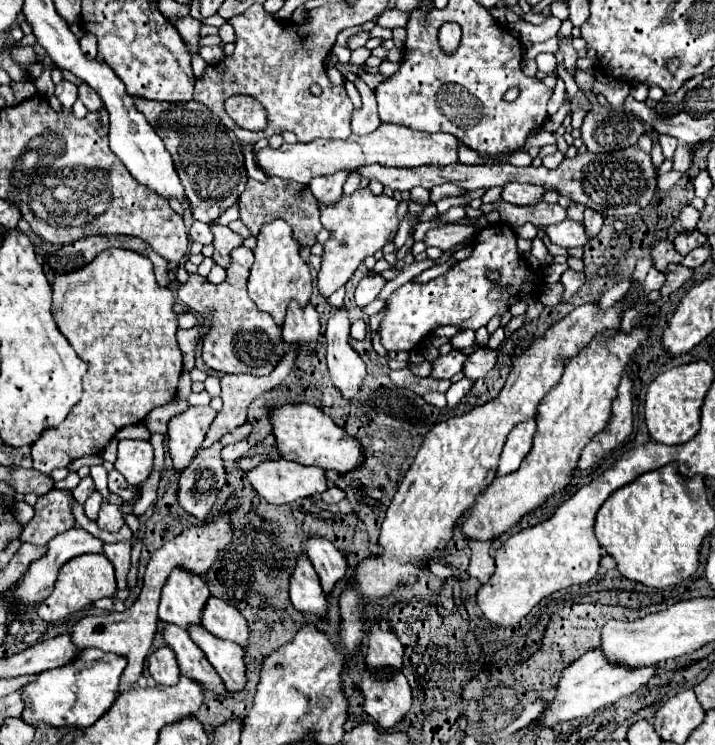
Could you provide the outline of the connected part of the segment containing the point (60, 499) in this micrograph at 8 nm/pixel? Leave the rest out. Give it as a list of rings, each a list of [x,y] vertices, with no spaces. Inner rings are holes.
[[[52,490],[48,496],[40,496],[34,518],[22,530],[20,540],[46,546],[54,536],[76,526],[72,512],[72,492]]]

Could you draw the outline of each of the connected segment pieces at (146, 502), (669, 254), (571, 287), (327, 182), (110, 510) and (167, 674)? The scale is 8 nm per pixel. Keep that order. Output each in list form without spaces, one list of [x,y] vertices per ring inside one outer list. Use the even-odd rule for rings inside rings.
[[[153,465],[153,470],[152,470],[150,476],[141,485],[141,497],[136,502],[136,504],[133,506],[134,514],[137,517],[142,515],[143,513],[145,513],[145,511],[154,503],[154,501],[157,500],[157,489],[158,489],[160,479],[161,479],[160,472],[158,472],[158,470],[154,470],[154,465]]]
[[[656,242],[654,248],[652,248],[652,258],[654,258],[654,264],[656,264],[656,270],[660,272],[666,272],[666,266],[668,264],[680,264],[682,262],[682,256],[674,250],[672,242]]]
[[[566,270],[566,272],[562,274],[560,282],[564,284],[564,296],[562,296],[562,302],[564,302],[564,300],[570,300],[570,296],[584,284],[584,272]]]
[[[340,170],[332,176],[318,176],[318,178],[312,178],[308,188],[312,190],[312,194],[316,196],[316,200],[320,204],[332,204],[332,200],[340,200],[342,196],[342,186],[348,178],[348,170]]]
[[[104,502],[102,508],[100,508],[100,516],[96,520],[96,524],[102,528],[102,530],[108,530],[108,532],[118,532],[124,524],[124,512],[120,506],[116,504],[110,504],[110,502]]]
[[[164,646],[158,648],[150,658],[148,658],[148,670],[150,676],[164,686],[172,686],[180,680],[180,668],[176,664],[176,656],[172,652],[172,648]]]

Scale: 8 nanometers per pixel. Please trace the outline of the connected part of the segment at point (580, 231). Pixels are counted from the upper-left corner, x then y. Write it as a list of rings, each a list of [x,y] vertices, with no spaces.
[[[564,220],[560,224],[554,224],[554,226],[548,226],[546,228],[546,236],[558,244],[558,246],[564,246],[564,248],[574,248],[574,246],[584,246],[590,236],[586,234],[586,228],[580,224],[580,222],[574,222],[574,220]]]

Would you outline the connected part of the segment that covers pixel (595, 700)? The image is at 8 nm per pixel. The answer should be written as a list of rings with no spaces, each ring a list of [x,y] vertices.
[[[590,650],[584,656],[580,656],[572,666],[568,666],[568,670],[562,672],[560,686],[556,688],[556,696],[546,704],[546,712],[544,712],[544,716],[538,718],[536,724],[552,726],[552,724],[566,722],[572,718],[590,716],[590,714],[602,710],[604,706],[614,704],[622,696],[636,692],[640,686],[644,686],[654,676],[656,670],[658,670],[656,664],[628,670],[628,668],[624,668],[624,664],[614,664],[610,658],[606,658],[602,650]]]

